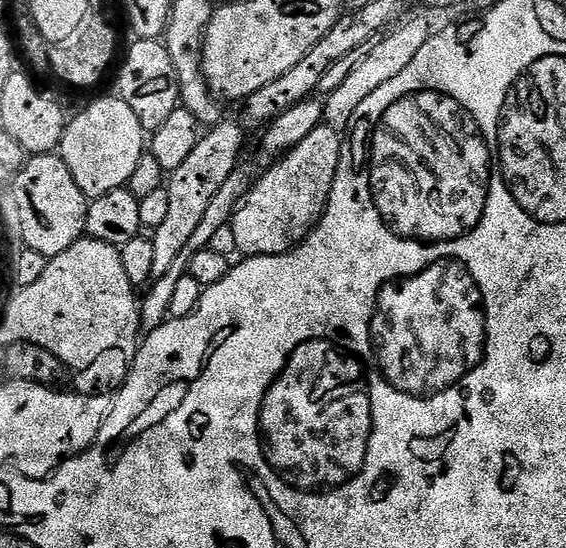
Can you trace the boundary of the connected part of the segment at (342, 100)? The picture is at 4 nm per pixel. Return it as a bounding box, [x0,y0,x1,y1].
[324,19,428,132]

